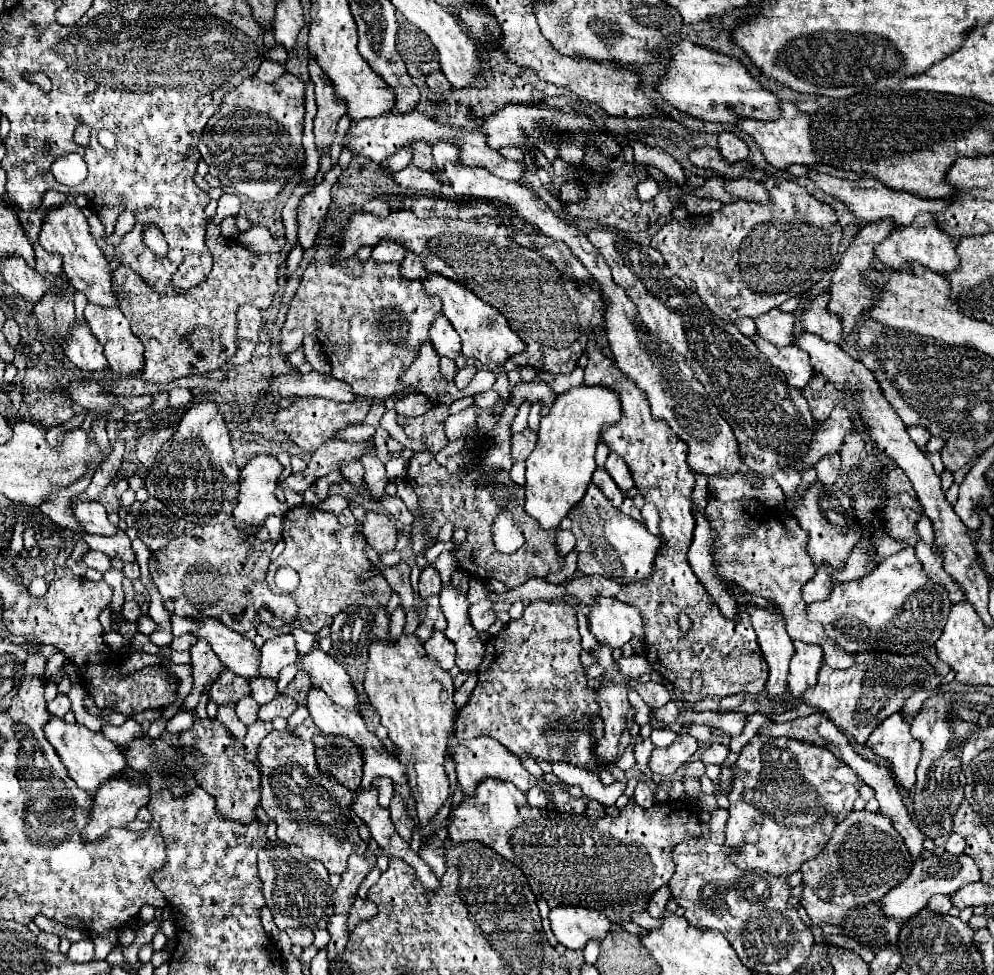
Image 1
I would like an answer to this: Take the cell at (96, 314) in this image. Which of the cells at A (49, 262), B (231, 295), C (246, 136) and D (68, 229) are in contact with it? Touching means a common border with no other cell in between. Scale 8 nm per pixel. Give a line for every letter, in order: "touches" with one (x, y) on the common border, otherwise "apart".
A: apart
B: touches (134, 335)
C: apart
D: touches (101, 304)

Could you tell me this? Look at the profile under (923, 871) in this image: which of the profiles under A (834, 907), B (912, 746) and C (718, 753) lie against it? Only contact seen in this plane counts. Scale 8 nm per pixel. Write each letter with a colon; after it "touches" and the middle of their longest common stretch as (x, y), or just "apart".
A: touches (902, 882)
B: apart
C: apart

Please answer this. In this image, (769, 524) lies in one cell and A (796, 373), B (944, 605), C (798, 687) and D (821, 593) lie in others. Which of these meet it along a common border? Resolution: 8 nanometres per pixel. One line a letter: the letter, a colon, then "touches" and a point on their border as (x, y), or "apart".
A: apart
B: touches (805, 613)
C: touches (806, 642)
D: touches (803, 585)

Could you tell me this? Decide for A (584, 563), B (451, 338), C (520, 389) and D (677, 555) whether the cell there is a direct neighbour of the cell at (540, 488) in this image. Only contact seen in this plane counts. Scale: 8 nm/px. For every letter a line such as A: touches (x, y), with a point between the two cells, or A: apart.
A: touches (580, 500)
B: apart
C: touches (553, 401)
D: touches (619, 400)

